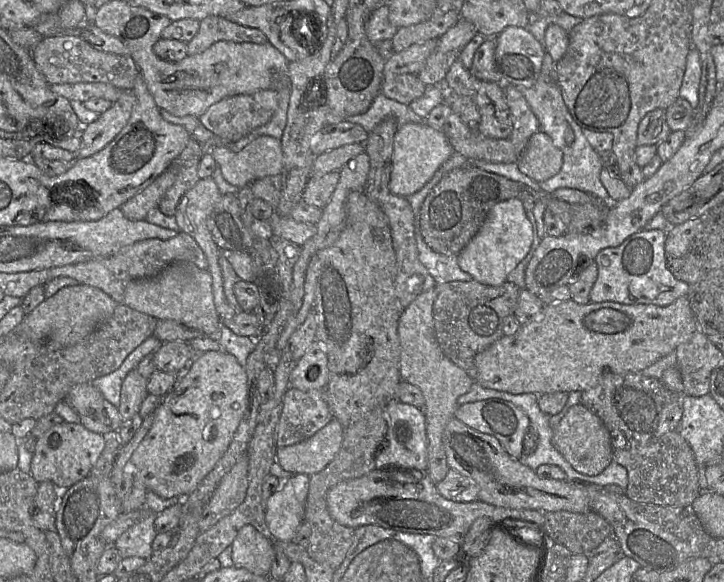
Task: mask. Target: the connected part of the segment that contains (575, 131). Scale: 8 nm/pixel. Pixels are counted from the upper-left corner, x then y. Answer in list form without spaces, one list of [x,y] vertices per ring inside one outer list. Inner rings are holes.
[[[546,52],[537,81],[530,87],[518,87],[530,109],[535,114],[541,132],[546,133],[553,144],[563,153],[562,168],[552,178],[538,182],[540,192],[552,194],[559,188],[569,188],[588,193],[603,201],[609,200],[609,193],[603,186],[600,175],[604,168],[600,154],[590,145],[583,128],[573,119],[562,98],[561,88],[556,80],[556,64]]]

